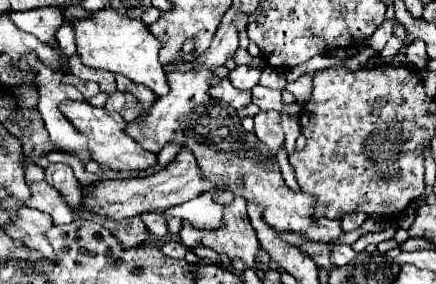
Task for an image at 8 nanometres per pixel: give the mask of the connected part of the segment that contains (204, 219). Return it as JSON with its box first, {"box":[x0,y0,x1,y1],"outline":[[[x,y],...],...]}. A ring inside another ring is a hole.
{"box":[168,192,222,228],"outline":[[[204,192],[202,196],[174,206],[168,210],[170,216],[188,220],[196,228],[218,228],[222,226],[222,206],[212,200],[212,192]]]}

